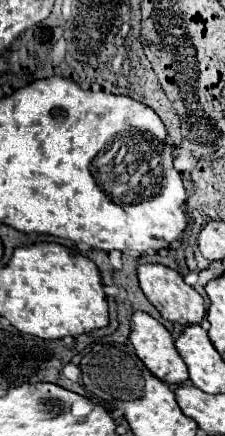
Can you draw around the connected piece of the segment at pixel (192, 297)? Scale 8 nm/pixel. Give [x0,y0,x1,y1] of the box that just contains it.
[137,264,205,326]

